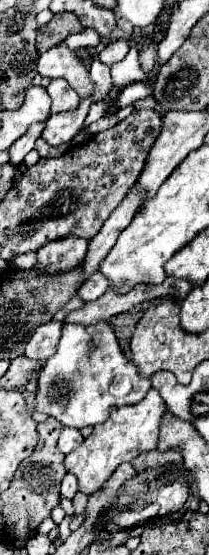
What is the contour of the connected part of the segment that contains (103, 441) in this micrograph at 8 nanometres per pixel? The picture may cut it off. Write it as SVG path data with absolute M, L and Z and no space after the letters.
M151 389L145 395L145 399L137 405L113 407L109 419L101 425L95 425L93 433L85 439L85 443L79 445L69 455L65 455L65 467L69 473L77 477L79 491L85 495L93 495L103 487L103 483L117 469L117 465L135 459L135 455L143 451L153 451L157 445L159 419L163 417L163 411L165 411L165 403L155 389Z

